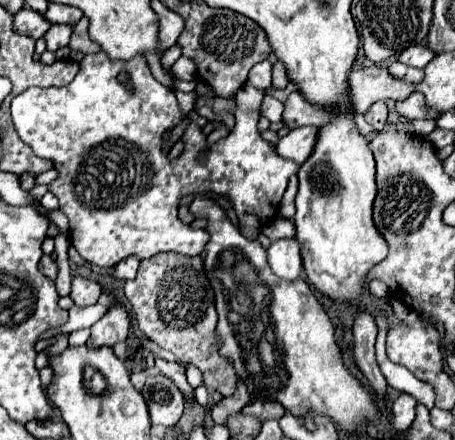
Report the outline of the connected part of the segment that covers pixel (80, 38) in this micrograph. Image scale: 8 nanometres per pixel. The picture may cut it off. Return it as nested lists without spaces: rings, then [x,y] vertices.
[[[81,17],[81,21],[73,27],[73,35],[71,35],[71,41],[69,41],[69,49],[81,51],[81,53],[99,53],[101,47],[89,39],[87,27],[89,27],[89,21],[85,17]]]

